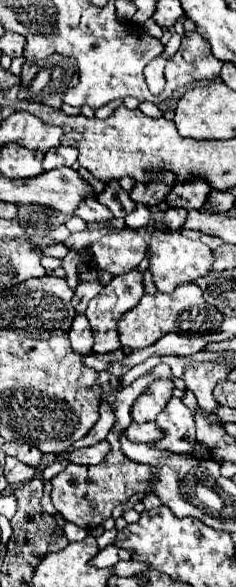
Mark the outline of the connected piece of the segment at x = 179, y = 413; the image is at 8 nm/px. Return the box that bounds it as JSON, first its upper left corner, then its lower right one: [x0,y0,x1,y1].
[153,397,195,453]

